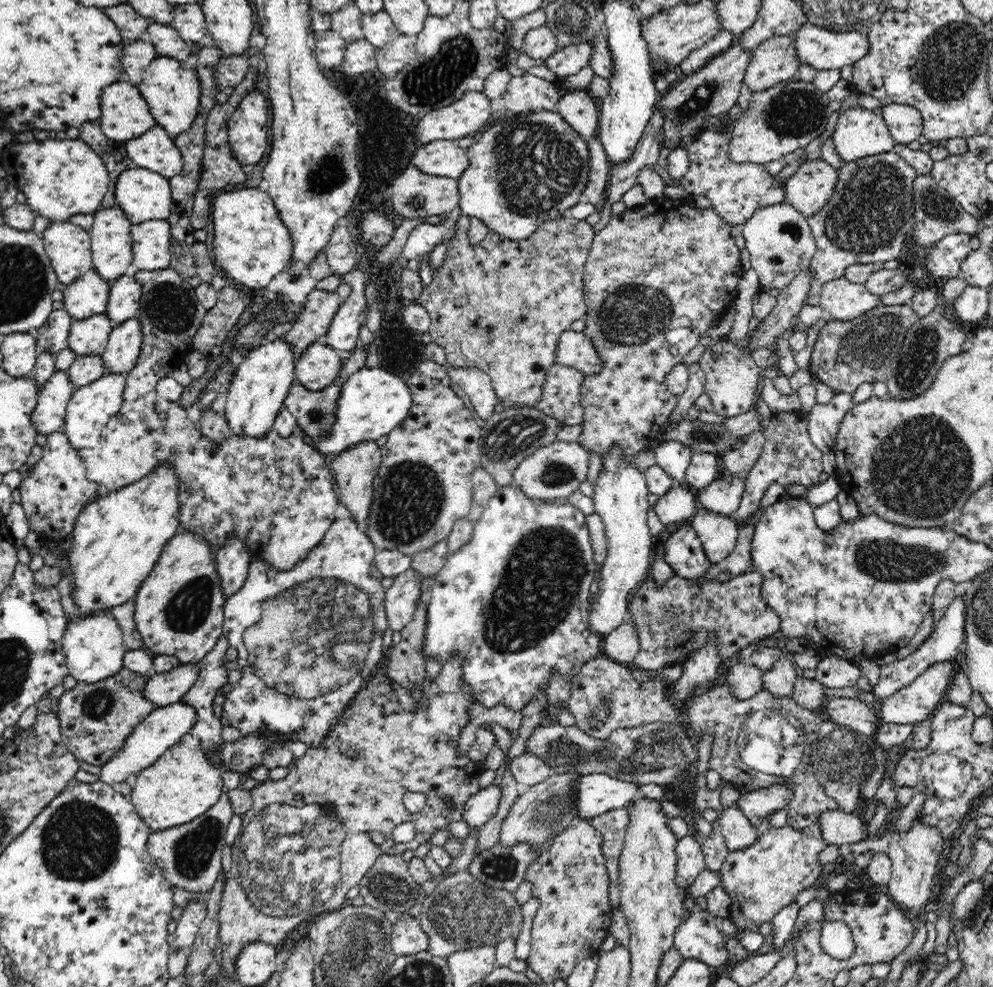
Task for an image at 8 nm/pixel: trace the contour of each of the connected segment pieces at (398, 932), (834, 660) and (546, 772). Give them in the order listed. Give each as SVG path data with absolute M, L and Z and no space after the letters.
M408 911L404 918L393 924L391 929L391 950L398 957L418 954L428 949L428 937L418 919L409 917Z
M822 657L815 668L815 678L826 688L852 688L860 678L856 664L840 657Z
M527 751L509 761L509 771L516 782L528 786L538 784L552 774L544 760Z

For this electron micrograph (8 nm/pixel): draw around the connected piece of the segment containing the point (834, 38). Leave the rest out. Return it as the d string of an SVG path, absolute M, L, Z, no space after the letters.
M802 24L796 32L792 32L796 43L796 53L800 59L800 65L807 64L818 71L841 69L843 66L852 66L868 52L868 37L860 31L831 31L810 24Z

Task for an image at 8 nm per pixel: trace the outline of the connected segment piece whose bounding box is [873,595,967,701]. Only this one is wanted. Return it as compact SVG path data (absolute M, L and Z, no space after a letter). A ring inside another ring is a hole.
M958 596L954 602L948 606L948 609L938 620L933 628L929 638L920 645L915 652L908 655L903 660L897 660L894 664L886 664L880 667L880 678L874 684L873 693L877 699L886 700L903 686L910 684L917 676L920 676L930 665L941 663L948 660L960 659L961 648L965 644L965 596Z

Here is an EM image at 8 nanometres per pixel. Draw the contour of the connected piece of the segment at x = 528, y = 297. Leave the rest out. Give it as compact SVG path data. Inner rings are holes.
M456 213L457 225L456 233L451 236L443 264L433 273L432 281L428 286L423 286L420 297L415 300L416 304L421 304L430 315L431 325L428 332L431 334L432 342L440 345L445 349L447 363L454 367L474 367L483 370L490 378L497 394L497 397L502 401L513 402L518 406L532 406L536 402L542 400L542 386L546 382L546 372L548 368L557 364L556 348L558 348L558 338L564 330L570 330L572 322L580 320L586 315L586 302L584 302L584 287L583 287L583 268L587 260L588 252L592 246L594 238L593 226L588 222L575 220L574 218L561 217L554 220L548 220L540 226L536 233L530 234L526 240L508 239L496 232L490 231L480 244L472 244L468 241L468 230L470 220L468 216Z

